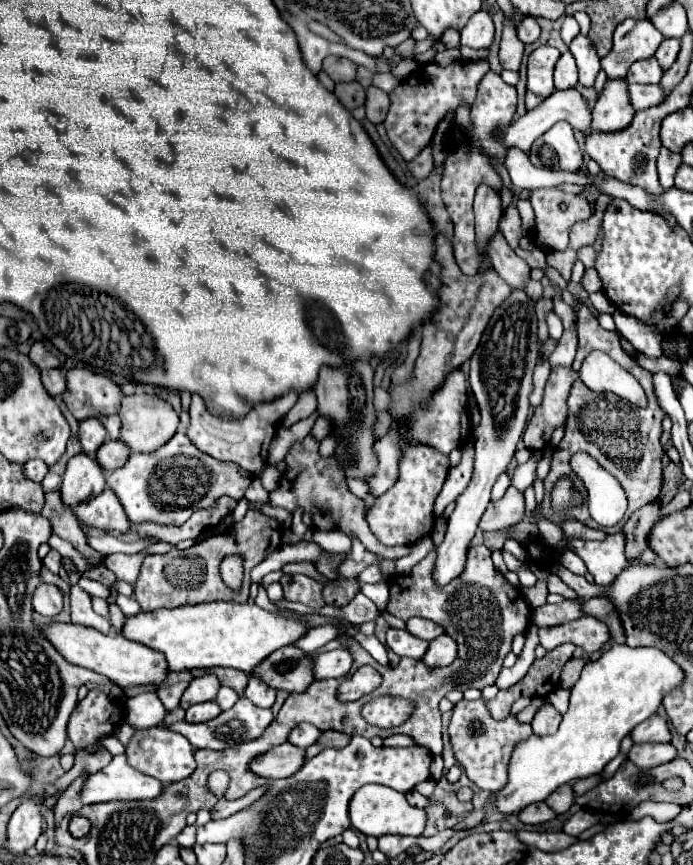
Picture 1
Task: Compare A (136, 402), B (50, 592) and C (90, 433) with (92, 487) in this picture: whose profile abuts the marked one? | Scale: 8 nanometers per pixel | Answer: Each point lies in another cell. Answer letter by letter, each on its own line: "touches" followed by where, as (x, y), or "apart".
A: apart
B: apart
C: touches (88, 455)

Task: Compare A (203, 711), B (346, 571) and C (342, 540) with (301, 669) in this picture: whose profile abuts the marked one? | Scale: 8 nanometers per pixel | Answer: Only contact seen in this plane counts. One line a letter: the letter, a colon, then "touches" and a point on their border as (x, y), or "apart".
A: apart
B: apart
C: apart

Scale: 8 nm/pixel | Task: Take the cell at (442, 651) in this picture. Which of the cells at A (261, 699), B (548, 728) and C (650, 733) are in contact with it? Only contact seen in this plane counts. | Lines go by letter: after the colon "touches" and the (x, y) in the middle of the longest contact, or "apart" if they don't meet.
A: apart
B: apart
C: apart

